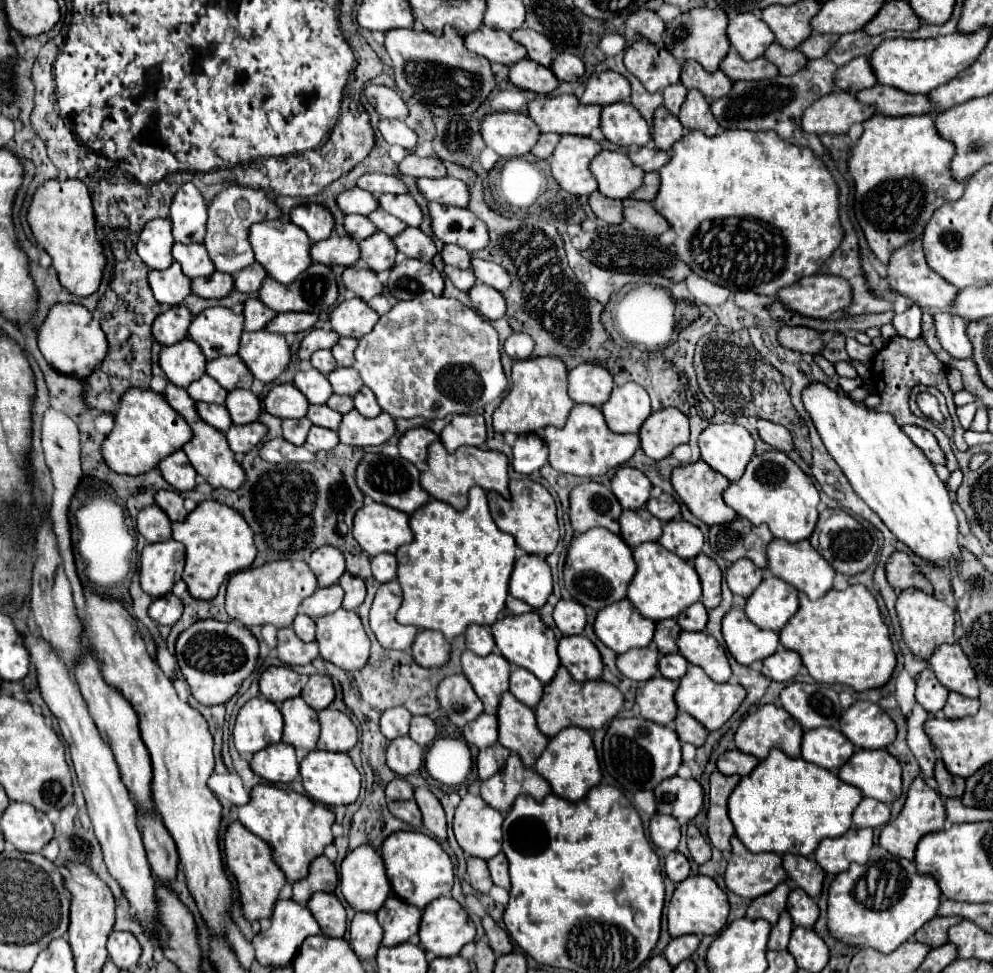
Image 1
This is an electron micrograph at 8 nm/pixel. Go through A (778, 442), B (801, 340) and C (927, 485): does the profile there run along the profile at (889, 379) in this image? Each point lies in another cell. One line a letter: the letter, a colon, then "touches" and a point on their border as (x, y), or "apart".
A: apart
B: apart
C: touches (887, 413)

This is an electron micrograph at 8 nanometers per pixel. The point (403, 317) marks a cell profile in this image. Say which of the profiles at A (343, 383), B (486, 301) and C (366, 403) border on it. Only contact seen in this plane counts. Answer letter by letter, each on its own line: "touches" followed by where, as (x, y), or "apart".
A: touches (358, 374)
B: touches (480, 313)
C: touches (375, 396)

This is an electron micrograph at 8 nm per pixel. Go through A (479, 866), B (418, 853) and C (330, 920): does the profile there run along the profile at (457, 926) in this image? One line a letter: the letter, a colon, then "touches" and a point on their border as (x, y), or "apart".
A: apart
B: touches (435, 898)
C: apart

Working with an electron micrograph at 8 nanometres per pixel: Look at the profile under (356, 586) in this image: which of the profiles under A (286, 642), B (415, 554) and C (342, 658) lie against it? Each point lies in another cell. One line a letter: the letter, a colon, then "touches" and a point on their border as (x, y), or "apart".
A: apart
B: apart
C: touches (348, 610)

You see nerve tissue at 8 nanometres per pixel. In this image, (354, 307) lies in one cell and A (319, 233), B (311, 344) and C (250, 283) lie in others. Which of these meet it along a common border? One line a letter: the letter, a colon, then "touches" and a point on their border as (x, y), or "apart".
A: apart
B: touches (333, 331)
C: apart

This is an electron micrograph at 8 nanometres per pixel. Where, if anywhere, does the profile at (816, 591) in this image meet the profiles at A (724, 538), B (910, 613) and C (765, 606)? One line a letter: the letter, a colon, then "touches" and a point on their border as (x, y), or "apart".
A: touches (766, 555)
B: apart
C: touches (783, 580)

